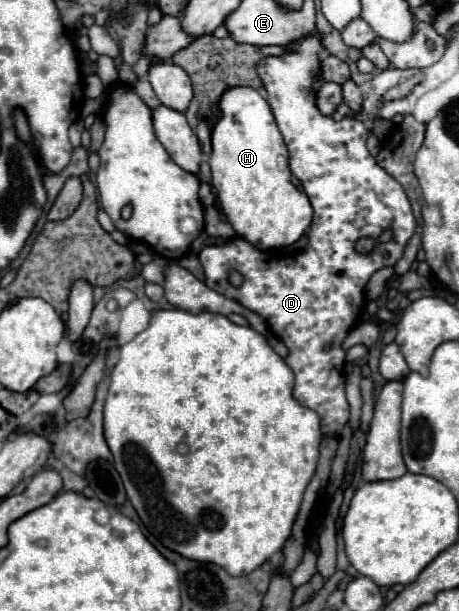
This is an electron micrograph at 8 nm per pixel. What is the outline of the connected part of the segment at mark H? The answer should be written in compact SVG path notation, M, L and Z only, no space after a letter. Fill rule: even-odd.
M232 86L222 92L218 108L222 116L212 128L209 166L228 224L262 250L294 244L312 222L312 206L290 174L288 150L266 98L256 88Z

